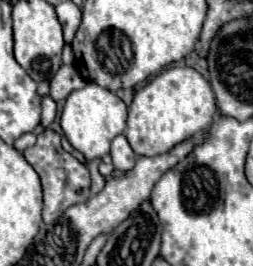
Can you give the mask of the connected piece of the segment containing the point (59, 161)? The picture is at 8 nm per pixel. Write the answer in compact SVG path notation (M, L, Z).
M50 129L40 133L36 145L28 147L24 151L24 159L34 167L34 171L40 175L40 181L42 181L42 189L44 189L42 219L44 219L44 223L58 219L68 207L86 203L90 199L90 173L78 159L74 159L70 153L66 153L62 149L58 133L50 131Z

